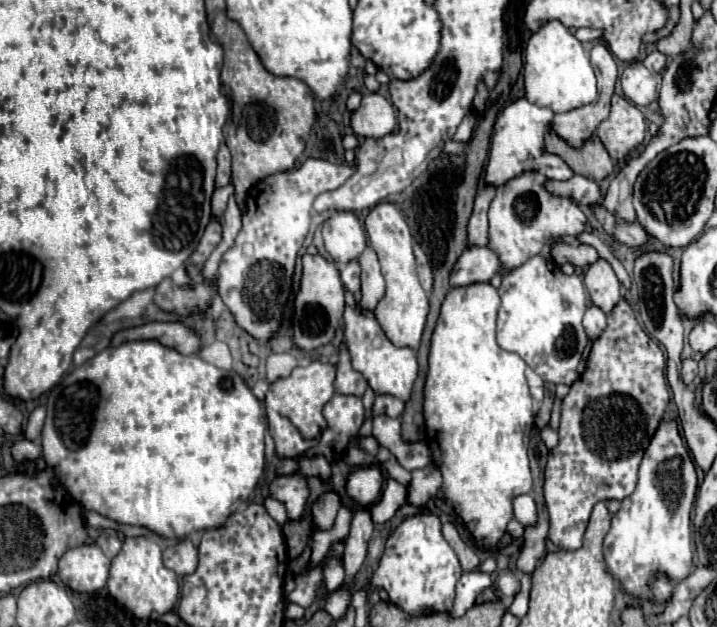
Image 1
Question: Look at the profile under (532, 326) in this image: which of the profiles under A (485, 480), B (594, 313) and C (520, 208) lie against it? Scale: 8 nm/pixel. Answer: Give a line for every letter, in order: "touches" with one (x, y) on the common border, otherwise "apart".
A: touches (502, 347)
B: touches (583, 324)
C: touches (523, 262)

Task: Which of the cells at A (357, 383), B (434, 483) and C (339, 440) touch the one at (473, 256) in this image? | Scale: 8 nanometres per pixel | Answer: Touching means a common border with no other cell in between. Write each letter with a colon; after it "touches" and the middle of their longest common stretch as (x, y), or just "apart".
A: apart
B: apart
C: apart

